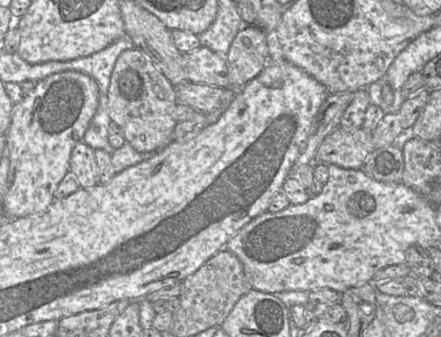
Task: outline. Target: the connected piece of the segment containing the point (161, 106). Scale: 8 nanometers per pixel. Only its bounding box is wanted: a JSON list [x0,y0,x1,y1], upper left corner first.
[107,49,178,152]

